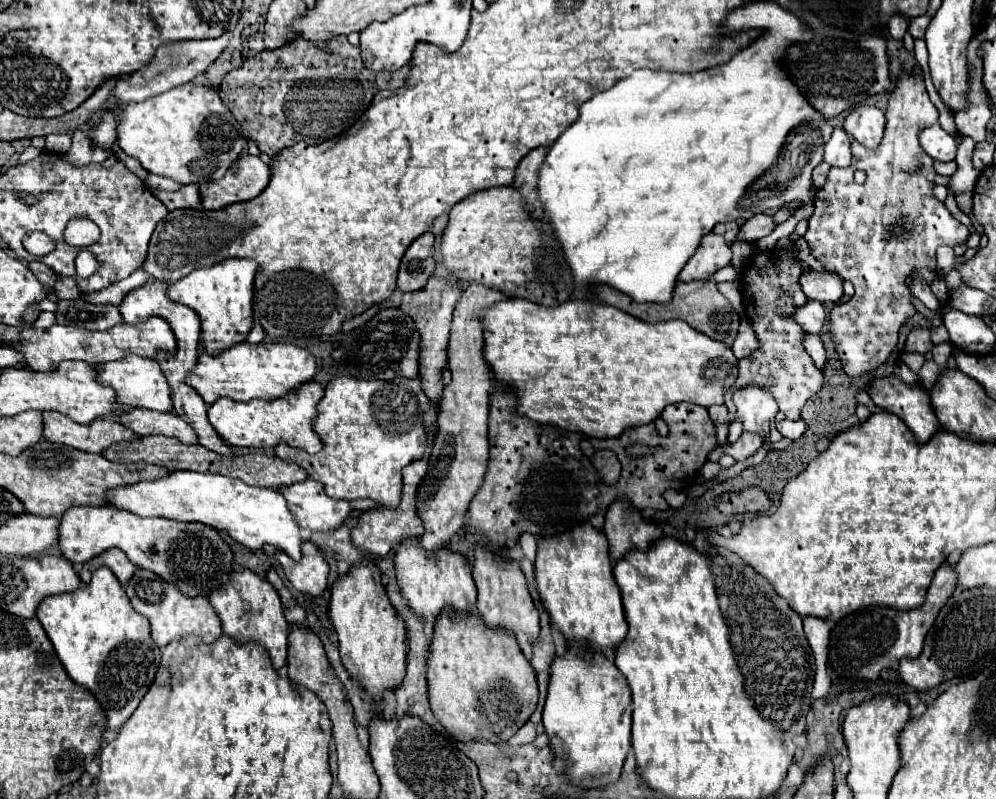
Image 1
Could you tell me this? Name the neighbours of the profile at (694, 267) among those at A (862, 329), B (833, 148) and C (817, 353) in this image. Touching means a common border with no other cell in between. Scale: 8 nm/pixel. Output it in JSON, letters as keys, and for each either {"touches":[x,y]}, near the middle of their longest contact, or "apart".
{"A":"apart","B":"apart","C":"apart"}

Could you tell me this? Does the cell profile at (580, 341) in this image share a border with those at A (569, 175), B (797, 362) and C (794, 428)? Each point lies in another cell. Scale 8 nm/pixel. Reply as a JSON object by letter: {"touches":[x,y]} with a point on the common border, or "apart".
{"A":{"touches":[584,299]},"B":{"touches":[734,382]},"C":"apart"}

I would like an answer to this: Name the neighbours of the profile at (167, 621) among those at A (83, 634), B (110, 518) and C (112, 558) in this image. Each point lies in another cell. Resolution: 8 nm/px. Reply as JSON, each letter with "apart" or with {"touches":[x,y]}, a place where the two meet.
{"A":{"touches":[142,615]},"B":{"touches":[171,584]},"C":{"touches":[130,578]}}

